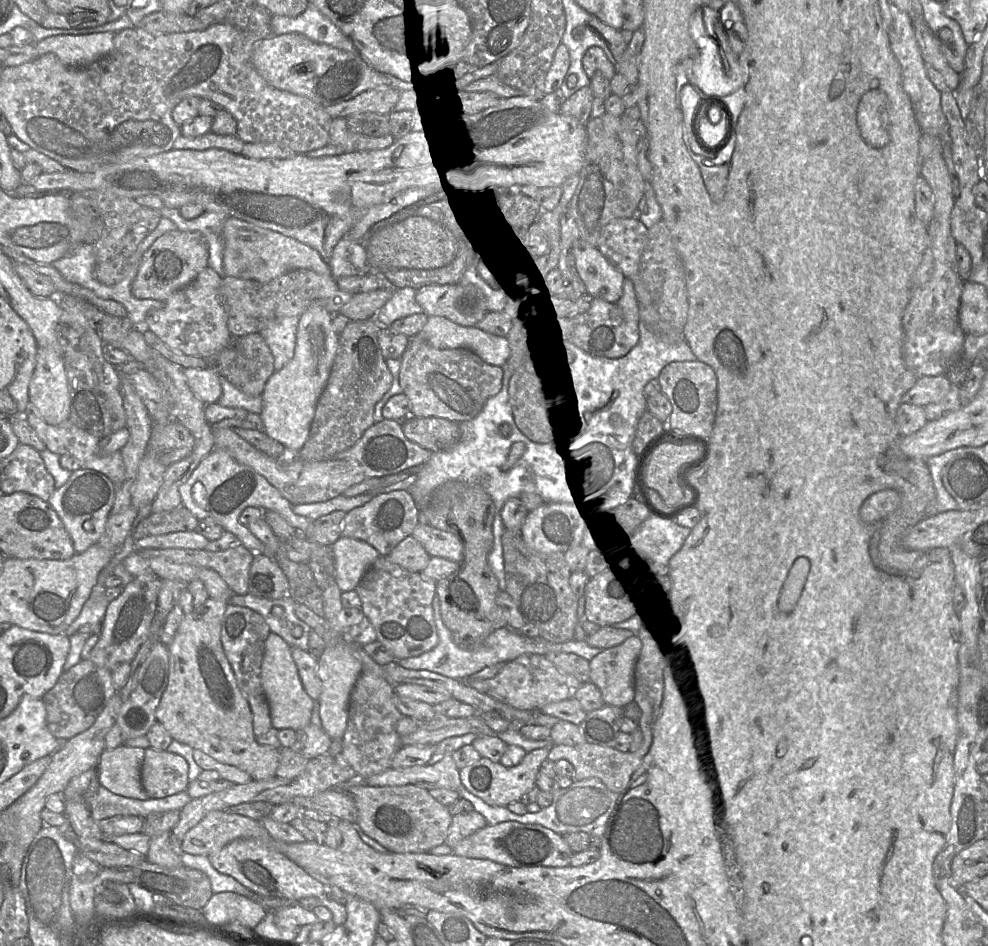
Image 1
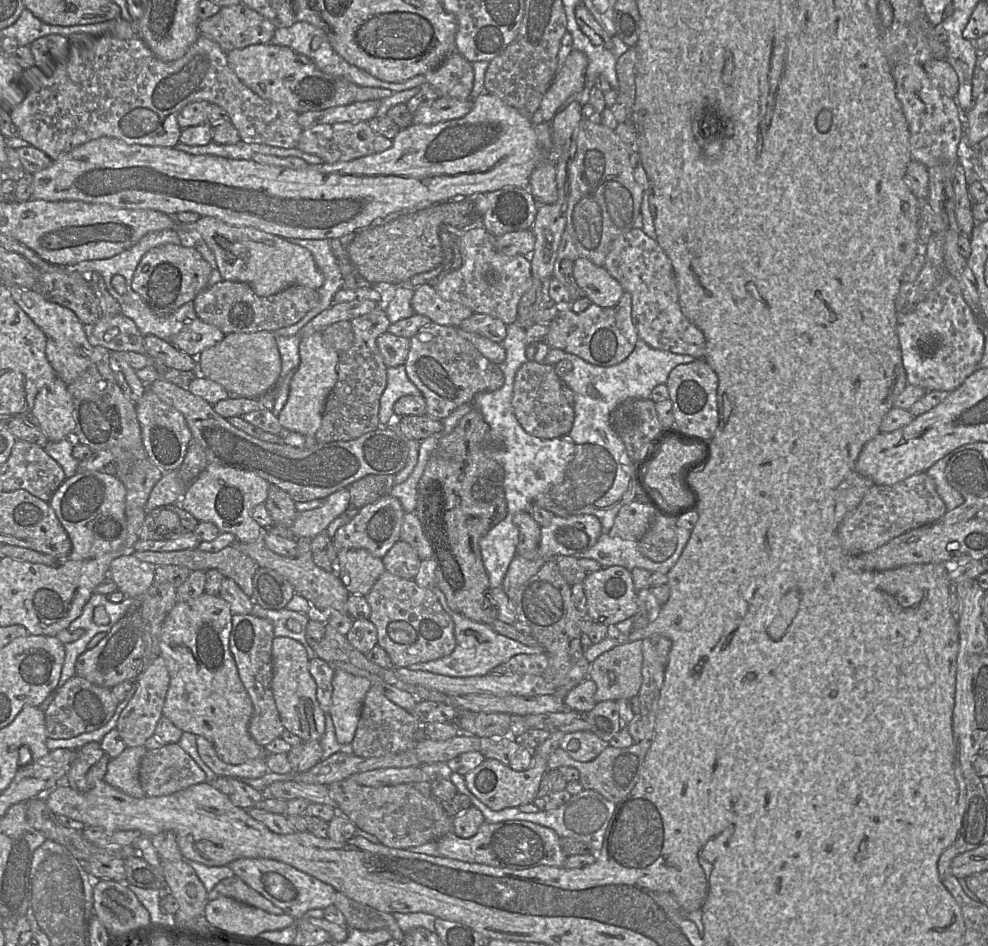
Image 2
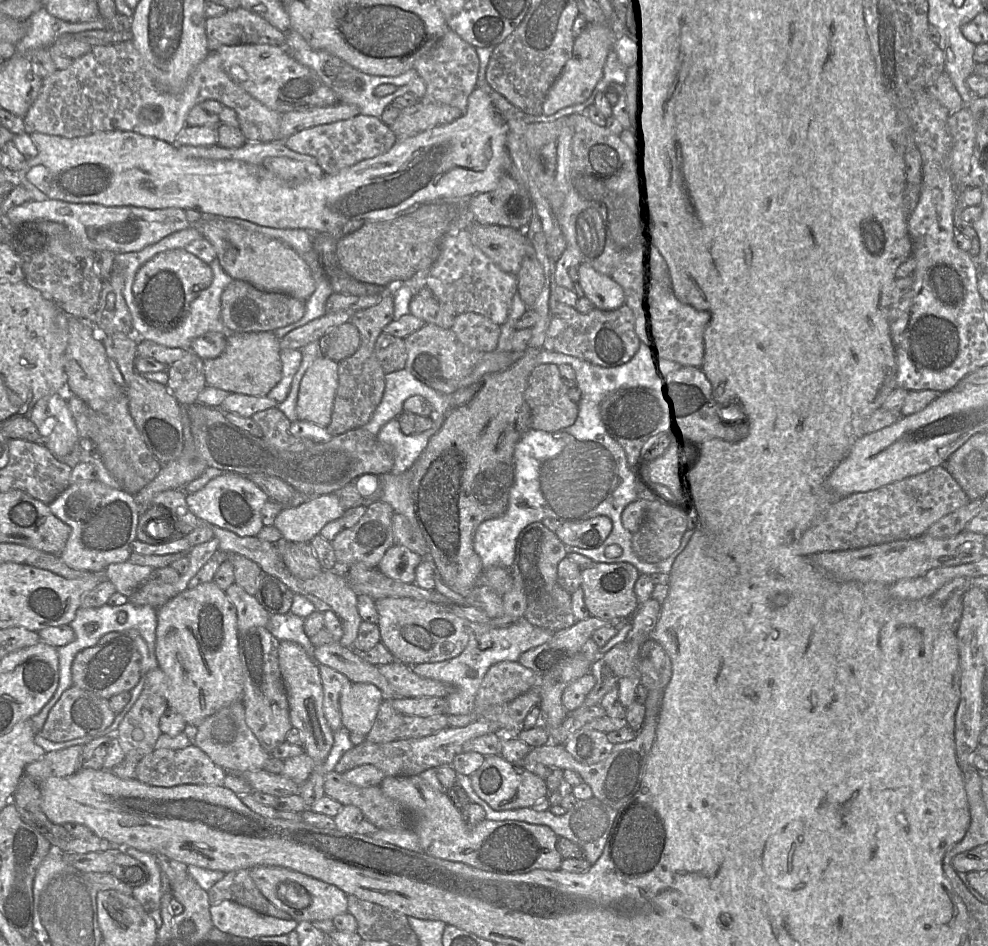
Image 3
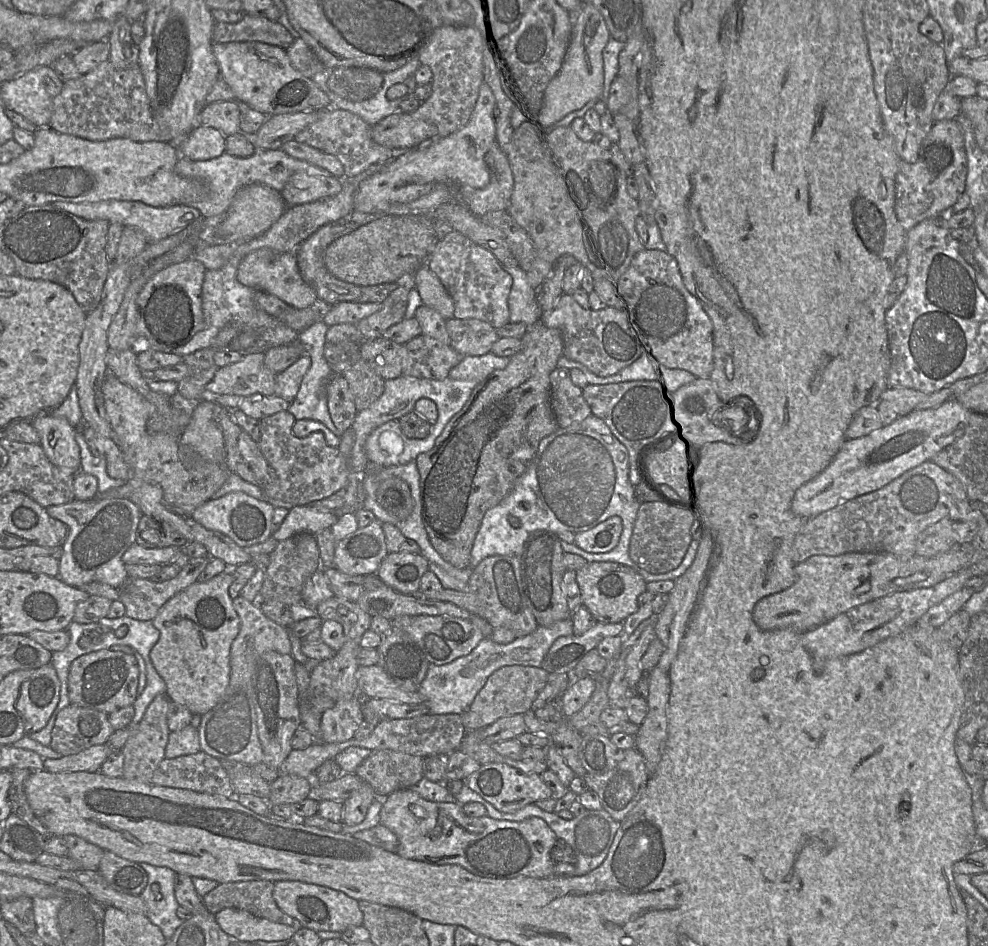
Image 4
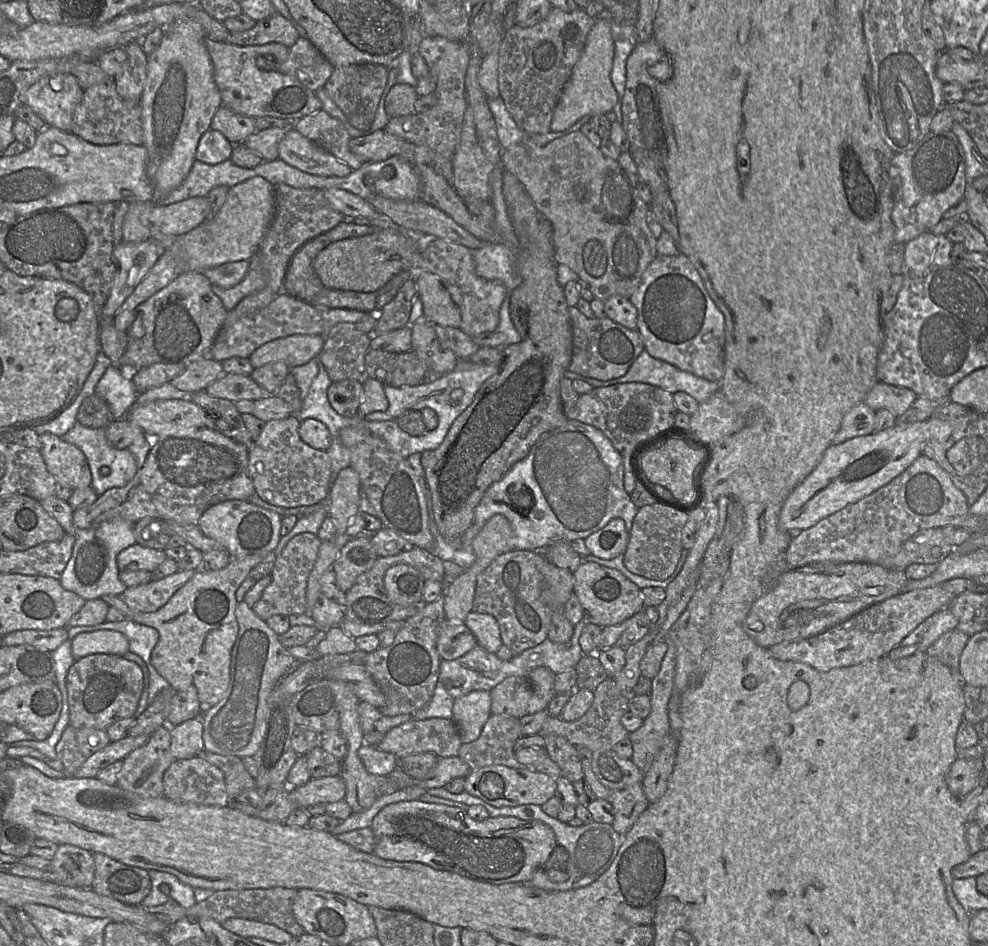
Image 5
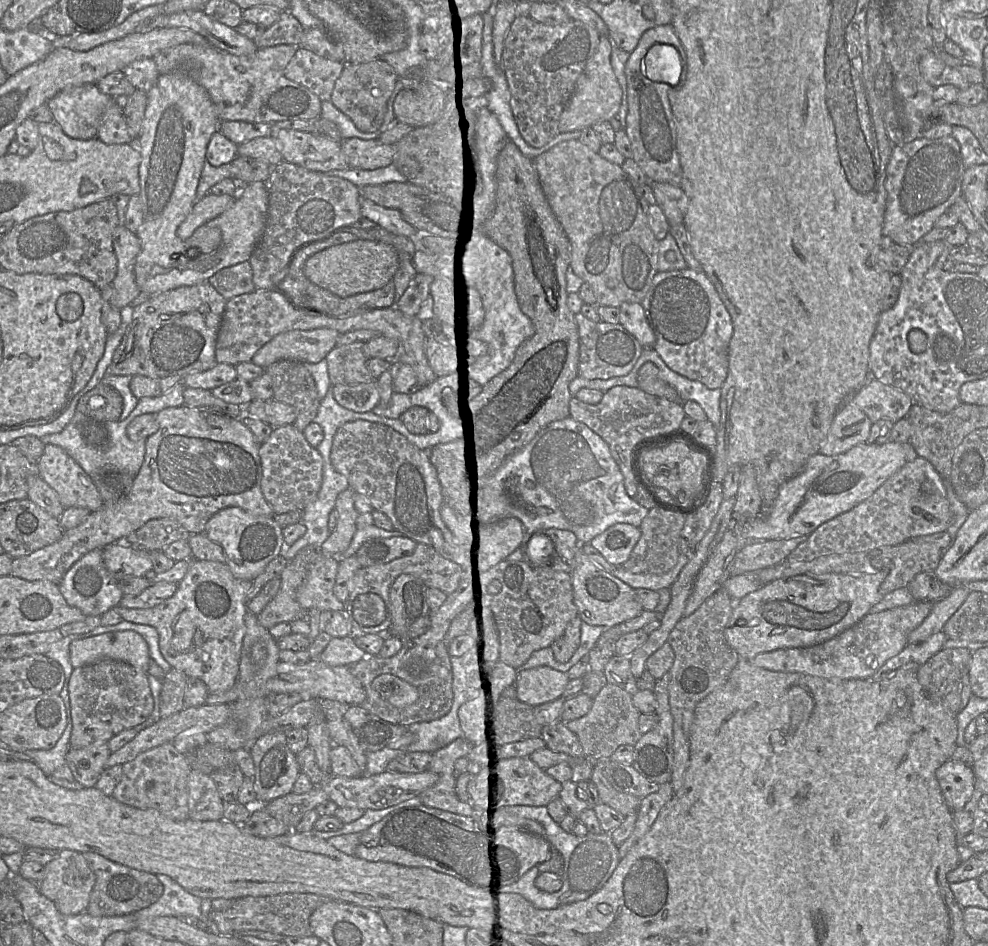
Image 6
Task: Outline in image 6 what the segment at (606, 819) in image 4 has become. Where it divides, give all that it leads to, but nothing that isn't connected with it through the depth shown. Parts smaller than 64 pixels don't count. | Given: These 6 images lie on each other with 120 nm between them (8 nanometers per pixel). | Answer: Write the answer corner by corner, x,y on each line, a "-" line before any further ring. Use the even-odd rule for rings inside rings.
521,805
521,806
509,806
509,807
484,807
484,808
487,808
490,812
510,809
513,810
513,812
509,812
507,814
515,814
520,817
525,817
528,819
538,821
543,825
545,829
545,838
550,843
552,849
554,849
555,851
557,851
562,855
564,860
564,871
562,874
563,885
560,890
553,893
548,893
539,890
535,886
535,880
540,874
538,866
532,867
514,884
508,885
505,888
499,890
505,893
514,893
521,895
538,909
554,909
565,904
570,904
589,898
591,895
599,891
605,885
605,883
611,877
613,871
615,870
620,861
619,847
617,847
613,843
610,833
602,832
600,834
593,834
588,832
588,834
584,836
578,836
575,835
573,832
566,832
557,822
553,820
546,806
534,807
534,806

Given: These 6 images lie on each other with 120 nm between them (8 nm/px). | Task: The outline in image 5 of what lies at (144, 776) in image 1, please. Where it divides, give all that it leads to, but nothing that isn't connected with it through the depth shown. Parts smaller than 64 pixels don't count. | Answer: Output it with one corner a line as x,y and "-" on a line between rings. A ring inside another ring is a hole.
201,755
175,760
163,776
164,797
177,803
228,806
224,773

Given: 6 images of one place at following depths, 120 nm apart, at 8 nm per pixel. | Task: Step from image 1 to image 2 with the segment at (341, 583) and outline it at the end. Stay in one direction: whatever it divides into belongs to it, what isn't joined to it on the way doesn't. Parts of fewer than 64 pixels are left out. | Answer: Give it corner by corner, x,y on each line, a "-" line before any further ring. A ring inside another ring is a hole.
365,549
338,551
336,572
350,594
366,596
385,571
382,559

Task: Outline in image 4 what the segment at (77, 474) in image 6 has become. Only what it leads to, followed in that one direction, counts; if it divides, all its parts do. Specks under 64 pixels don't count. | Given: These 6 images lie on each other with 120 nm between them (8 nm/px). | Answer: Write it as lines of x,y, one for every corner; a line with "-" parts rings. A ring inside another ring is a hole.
46,415
32,422
48,460
63,472
75,476
81,469
80,448
75,440
77,428
65,417

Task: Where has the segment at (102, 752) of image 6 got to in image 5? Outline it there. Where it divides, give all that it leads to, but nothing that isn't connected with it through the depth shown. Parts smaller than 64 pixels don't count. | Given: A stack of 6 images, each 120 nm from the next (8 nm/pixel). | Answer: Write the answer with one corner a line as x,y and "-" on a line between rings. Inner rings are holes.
68,725
56,745
56,754
63,763
65,773
68,776
73,776
91,755
109,743
107,730
78,729

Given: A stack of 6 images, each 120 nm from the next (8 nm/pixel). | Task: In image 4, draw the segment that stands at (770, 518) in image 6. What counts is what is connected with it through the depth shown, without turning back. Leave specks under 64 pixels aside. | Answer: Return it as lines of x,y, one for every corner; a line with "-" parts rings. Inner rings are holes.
950,399
935,408
915,409
869,435
846,439
830,464
796,491
791,503
793,513
810,519
848,500
881,489
959,439
971,413
957,399

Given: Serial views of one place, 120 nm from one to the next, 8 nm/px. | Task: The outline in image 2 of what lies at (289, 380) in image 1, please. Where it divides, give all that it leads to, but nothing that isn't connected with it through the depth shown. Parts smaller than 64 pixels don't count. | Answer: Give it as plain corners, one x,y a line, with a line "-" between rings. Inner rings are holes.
316,332
300,339
299,355
300,362
290,381
287,402
277,417
285,431
314,437
322,422
326,400
337,381
340,353
324,342
322,332

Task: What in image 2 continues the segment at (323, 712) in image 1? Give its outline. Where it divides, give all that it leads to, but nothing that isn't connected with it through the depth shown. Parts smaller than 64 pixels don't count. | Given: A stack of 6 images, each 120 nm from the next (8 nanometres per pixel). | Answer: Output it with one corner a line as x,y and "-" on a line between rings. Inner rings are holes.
340,669
335,670
332,680
332,701
328,714
333,720
336,739
341,745
352,742
364,699
371,685
372,683
368,678
356,676

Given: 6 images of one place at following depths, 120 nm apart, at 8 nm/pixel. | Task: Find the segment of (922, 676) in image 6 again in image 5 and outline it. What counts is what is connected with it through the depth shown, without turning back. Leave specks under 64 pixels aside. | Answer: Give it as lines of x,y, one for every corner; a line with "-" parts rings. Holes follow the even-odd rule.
955,628
942,634
927,650
928,654
936,657
951,670
955,680
961,683
961,687
966,683
959,672
959,662
969,637

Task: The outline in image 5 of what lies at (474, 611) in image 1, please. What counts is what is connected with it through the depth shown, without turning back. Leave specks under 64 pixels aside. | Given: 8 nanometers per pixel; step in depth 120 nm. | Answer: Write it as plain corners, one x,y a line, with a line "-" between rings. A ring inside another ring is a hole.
504,170
502,182
503,195
507,205
508,214
518,238
515,262
521,282
519,286
511,292
510,313
513,324
521,335
521,341
517,344
513,344
507,348
504,348
504,358
500,364
499,371
482,384
482,386
477,391
472,403
454,420
443,442
434,450
427,450
421,453
421,464
424,470
424,481
427,488
429,515
433,515
433,519
438,527
440,534
443,536
445,541
453,547
459,546
459,542
461,541
463,534
473,523
475,509
485,495
488,488
493,483
501,480
517,462
526,458
531,448
542,434
557,427
563,426
568,422
568,419
563,410
560,396
560,381
568,372
569,364
572,358
572,325
568,311
569,306
565,299
563,287
559,284
557,278
557,263
554,259
552,224
541,212
537,210
533,201
525,191
524,186
514,174

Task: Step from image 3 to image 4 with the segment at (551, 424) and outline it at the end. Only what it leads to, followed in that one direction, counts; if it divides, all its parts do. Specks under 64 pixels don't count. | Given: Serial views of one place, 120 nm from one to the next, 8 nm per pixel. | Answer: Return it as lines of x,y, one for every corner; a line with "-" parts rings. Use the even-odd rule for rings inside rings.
556,367
550,373
550,402
557,424
561,428
579,423
592,414
591,409
582,396
582,389
575,386
568,374
568,370

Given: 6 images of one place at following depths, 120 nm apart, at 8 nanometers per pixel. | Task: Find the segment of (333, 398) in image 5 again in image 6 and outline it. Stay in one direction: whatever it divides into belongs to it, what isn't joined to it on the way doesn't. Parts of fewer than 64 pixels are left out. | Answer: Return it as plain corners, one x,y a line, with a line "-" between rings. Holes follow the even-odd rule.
374,379
368,383
333,385
332,393
340,406
357,413
372,411
379,402
379,390

